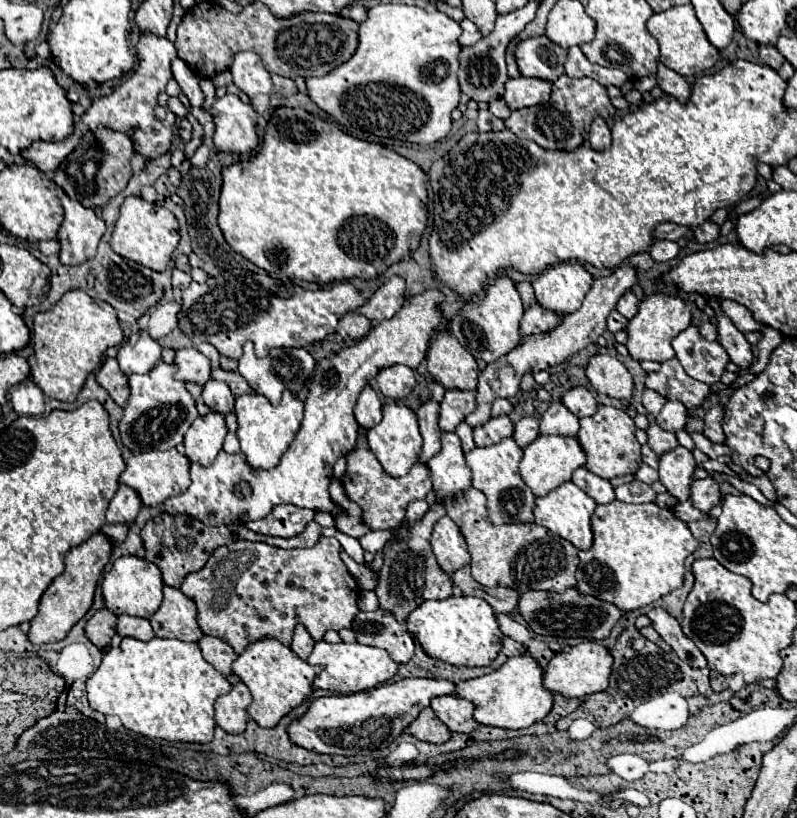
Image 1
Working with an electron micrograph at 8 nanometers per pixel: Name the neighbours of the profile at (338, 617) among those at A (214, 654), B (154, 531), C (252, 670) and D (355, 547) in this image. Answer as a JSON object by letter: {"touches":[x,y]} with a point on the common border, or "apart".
{"A":{"touches":[223,639]},"B":{"touches":[251,541]},"C":{"touches":[261,638]},"D":{"touches":[336,538]}}

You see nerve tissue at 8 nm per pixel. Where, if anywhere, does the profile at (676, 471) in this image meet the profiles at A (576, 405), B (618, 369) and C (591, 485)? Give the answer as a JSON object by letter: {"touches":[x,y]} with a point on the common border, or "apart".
{"A":"apart","B":"apart","C":"apart"}

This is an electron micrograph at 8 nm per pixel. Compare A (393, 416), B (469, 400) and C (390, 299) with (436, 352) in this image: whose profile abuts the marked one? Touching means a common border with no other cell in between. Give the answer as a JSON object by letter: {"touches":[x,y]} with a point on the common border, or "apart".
{"A":"apart","B":{"touches":[461,388]},"C":"apart"}

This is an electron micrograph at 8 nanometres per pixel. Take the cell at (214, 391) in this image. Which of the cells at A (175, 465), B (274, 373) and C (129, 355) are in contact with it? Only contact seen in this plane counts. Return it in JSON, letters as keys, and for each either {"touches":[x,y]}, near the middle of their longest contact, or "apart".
{"A":"apart","B":"apart","C":"apart"}

